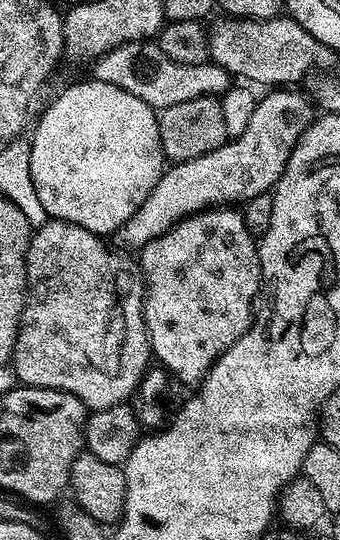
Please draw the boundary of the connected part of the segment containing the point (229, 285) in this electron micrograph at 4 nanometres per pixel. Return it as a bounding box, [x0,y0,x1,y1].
[139,207,261,386]

